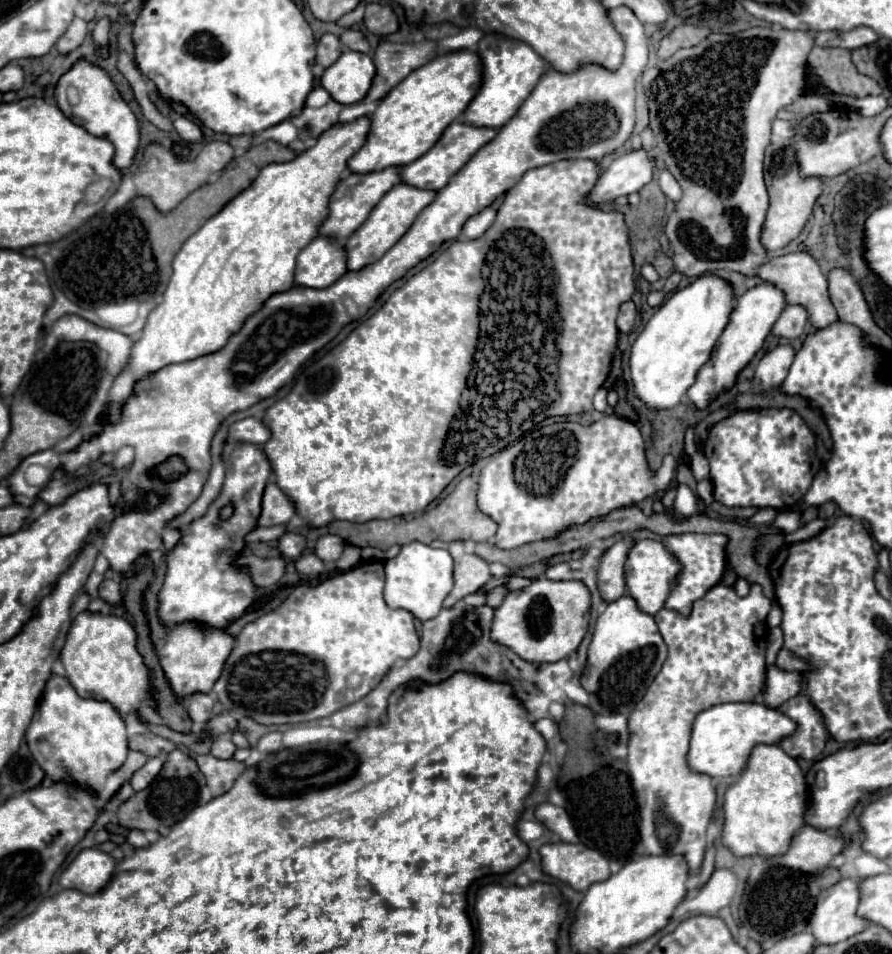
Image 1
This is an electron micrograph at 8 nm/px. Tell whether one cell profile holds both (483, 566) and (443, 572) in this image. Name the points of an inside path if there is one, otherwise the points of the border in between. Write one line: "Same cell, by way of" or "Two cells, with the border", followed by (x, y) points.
Two cells, with the border (443, 608), (445, 597), (449, 595), (454, 587), (454, 561), (446, 548)

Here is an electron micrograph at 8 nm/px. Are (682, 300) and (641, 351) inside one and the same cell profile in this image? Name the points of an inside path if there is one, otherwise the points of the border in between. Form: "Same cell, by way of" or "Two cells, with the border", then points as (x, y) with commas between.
Same cell, by way of (672, 311)

